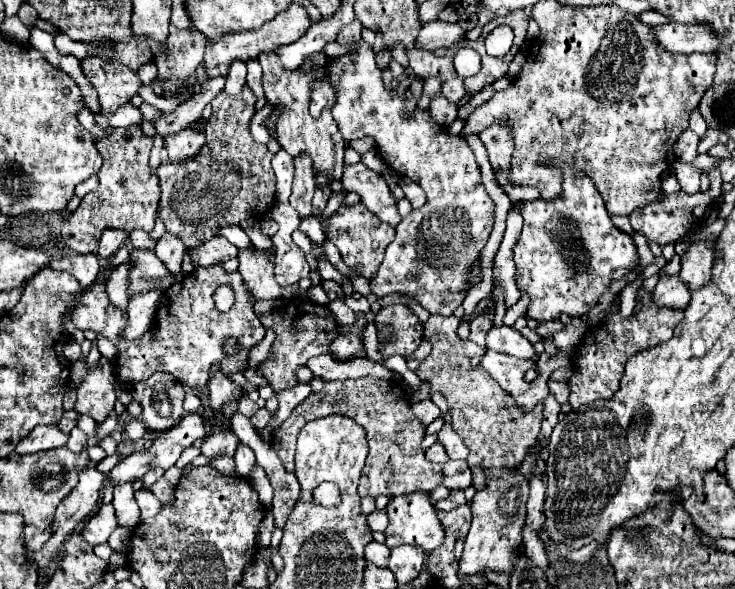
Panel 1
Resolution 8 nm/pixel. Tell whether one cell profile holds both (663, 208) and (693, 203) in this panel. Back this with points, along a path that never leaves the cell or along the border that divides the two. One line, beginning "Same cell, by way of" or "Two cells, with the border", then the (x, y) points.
Same cell, by way of (678, 205)

